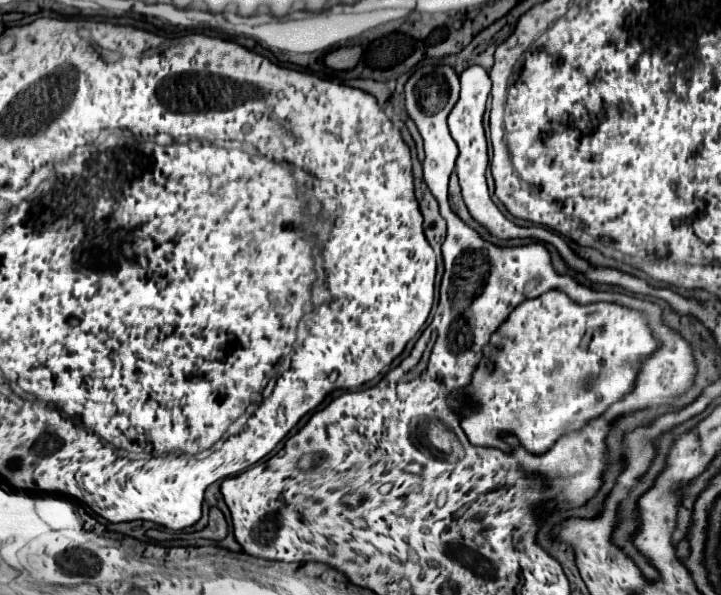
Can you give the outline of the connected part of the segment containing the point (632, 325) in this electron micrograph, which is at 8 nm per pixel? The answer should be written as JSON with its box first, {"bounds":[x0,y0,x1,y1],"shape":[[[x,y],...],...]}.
{"bounds":[457,290,661,454],"shape":[[[549,290],[545,294],[541,294],[539,298],[531,298],[527,302],[521,302],[511,314],[509,318],[491,334],[487,346],[483,348],[483,358],[481,362],[477,364],[477,370],[473,374],[473,380],[471,384],[467,384],[463,390],[461,390],[461,400],[463,402],[473,402],[471,404],[463,404],[457,408],[457,414],[459,414],[459,422],[461,422],[461,428],[465,430],[469,442],[473,446],[487,446],[487,448],[501,448],[503,452],[511,454],[513,452],[513,446],[503,442],[503,434],[513,434],[519,438],[519,444],[531,452],[531,454],[545,454],[549,448],[553,448],[555,440],[561,438],[563,434],[567,432],[573,432],[573,430],[581,430],[587,422],[599,418],[611,404],[623,400],[623,396],[627,396],[629,392],[633,392],[635,388],[635,380],[639,376],[639,364],[643,360],[647,360],[649,356],[653,356],[657,352],[657,348],[661,346],[661,342],[653,336],[651,332],[651,326],[647,322],[647,316],[645,312],[641,310],[633,310],[633,308],[627,308],[627,306],[621,306],[617,302],[593,302],[593,304],[577,304],[573,302],[565,292],[561,290]]]}

